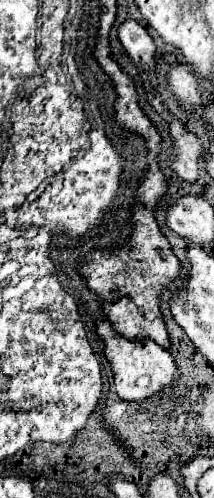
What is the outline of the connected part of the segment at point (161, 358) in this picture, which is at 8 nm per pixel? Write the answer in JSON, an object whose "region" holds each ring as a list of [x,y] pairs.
{"region":[[[96,321],[96,331],[100,335],[100,339],[104,341],[104,353],[106,359],[114,371],[114,387],[120,399],[124,401],[142,401],[146,397],[150,397],[152,393],[164,389],[166,385],[172,385],[178,369],[176,363],[172,359],[172,355],[162,349],[158,343],[154,343],[152,339],[126,339],[122,337],[112,323],[106,321]]]}

